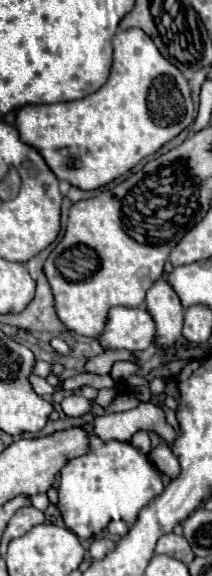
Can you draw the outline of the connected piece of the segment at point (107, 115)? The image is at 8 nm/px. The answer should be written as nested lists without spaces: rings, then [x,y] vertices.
[[[140,29],[118,31],[112,43],[114,43],[114,65],[102,89],[78,101],[52,103],[52,105],[24,105],[16,113],[16,127],[20,131],[20,139],[40,151],[40,155],[44,157],[52,173],[58,177],[58,181],[68,181],[70,185],[84,191],[104,187],[106,183],[128,173],[136,163],[140,163],[148,155],[154,155],[162,145],[172,141],[196,119],[188,81],[172,63],[168,63],[160,55],[156,45],[144,31]]]

